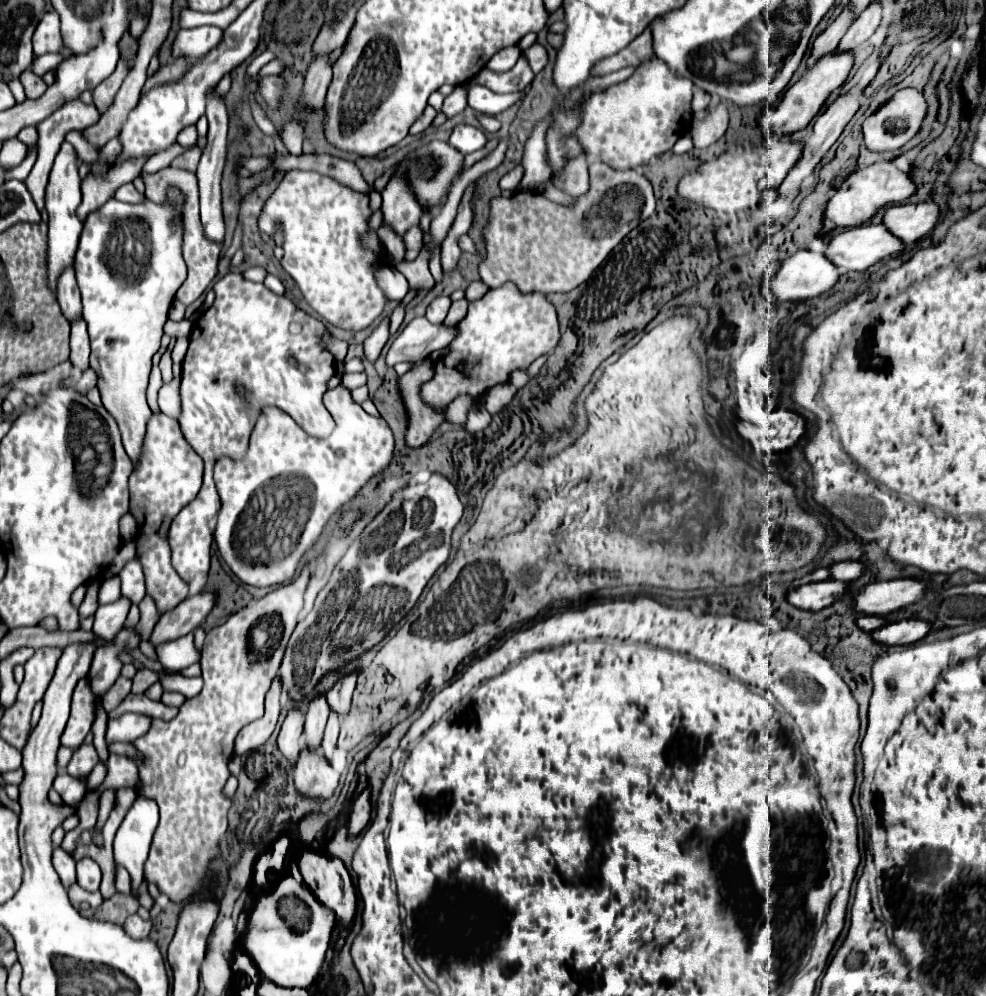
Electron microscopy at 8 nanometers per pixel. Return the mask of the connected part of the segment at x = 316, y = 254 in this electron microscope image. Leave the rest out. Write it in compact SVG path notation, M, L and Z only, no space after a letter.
M290 170L268 198L260 216L260 230L274 234L276 222L284 226L284 270L296 280L306 302L326 322L344 330L362 330L380 318L386 296L374 280L374 262L382 260L362 248L358 236L368 232L368 194L350 190L318 172Z

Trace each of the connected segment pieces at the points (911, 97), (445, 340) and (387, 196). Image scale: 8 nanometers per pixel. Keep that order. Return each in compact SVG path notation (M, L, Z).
M904 88L892 96L880 110L876 110L870 118L862 122L862 134L864 134L864 144L870 152L884 152L884 150L896 150L902 144L906 144L918 130L920 124L926 116L926 102L920 90L914 88Z
M414 318L392 342L386 356L386 364L394 366L398 362L422 360L428 354L448 346L456 334L456 327L430 324L426 318Z
M398 172L382 192L382 224L386 224L394 234L404 236L420 220L422 208L410 192L404 172Z

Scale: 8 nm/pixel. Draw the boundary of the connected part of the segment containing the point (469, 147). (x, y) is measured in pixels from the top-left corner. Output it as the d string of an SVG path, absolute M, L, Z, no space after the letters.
M458 124L454 126L452 130L452 136L450 136L450 144L460 150L462 154L470 154L474 150L480 150L484 148L486 144L486 136L480 128L474 128L470 124Z

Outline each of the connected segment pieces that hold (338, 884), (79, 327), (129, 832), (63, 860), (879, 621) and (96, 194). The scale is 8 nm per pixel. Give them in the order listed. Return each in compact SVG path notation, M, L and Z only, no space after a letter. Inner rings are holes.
M304 848L304 850L300 850L300 856L298 856L298 870L300 870L304 882L308 884L308 888L316 894L316 898L322 904L326 904L328 908L334 910L336 922L338 922L340 928L344 928L346 924L350 924L354 920L356 890L352 886L350 874L344 868L340 858L334 858L334 856L326 854L326 852L318 852L318 850L312 850L312 848Z
M84 318L80 320L72 320L72 336L70 336L70 360L86 370L88 368L88 356L90 356L90 340L88 340L88 330L86 330L86 322Z
M138 796L128 810L114 838L114 860L132 876L132 892L136 894L144 878L144 860L158 826L158 804L148 796Z
M56 848L52 862L54 862L54 868L56 868L60 880L64 882L64 886L70 886L76 880L76 862L72 860L72 856L66 854L64 850Z
M862 614L862 616L856 618L856 626L858 626L860 630L864 630L864 632L872 632L872 630L884 626L884 624L886 624L886 620L884 620L882 616L868 616L868 614Z
M144 156L144 160L128 160L128 164L120 164L120 168L116 168L116 164L112 164L102 174L90 172L82 180L82 202L76 212L76 214L80 214L80 220L84 222L88 212L94 212L104 202L108 202L122 184L132 182L142 172L142 166L146 160L148 160L148 156Z

